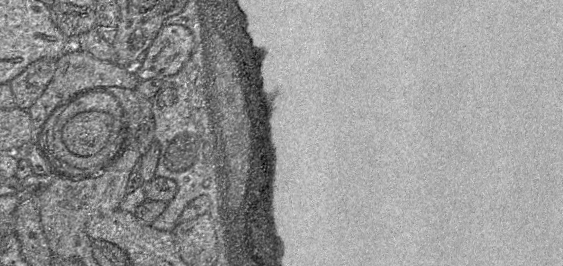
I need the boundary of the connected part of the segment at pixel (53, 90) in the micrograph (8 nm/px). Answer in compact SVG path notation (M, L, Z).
M71 44L71 47L56 59L56 68L50 83L28 109L32 120L33 142L39 142L43 127L53 111L57 107L65 106L73 96L100 86L136 89L139 82L140 80L131 67L123 67L113 62L99 60Z

